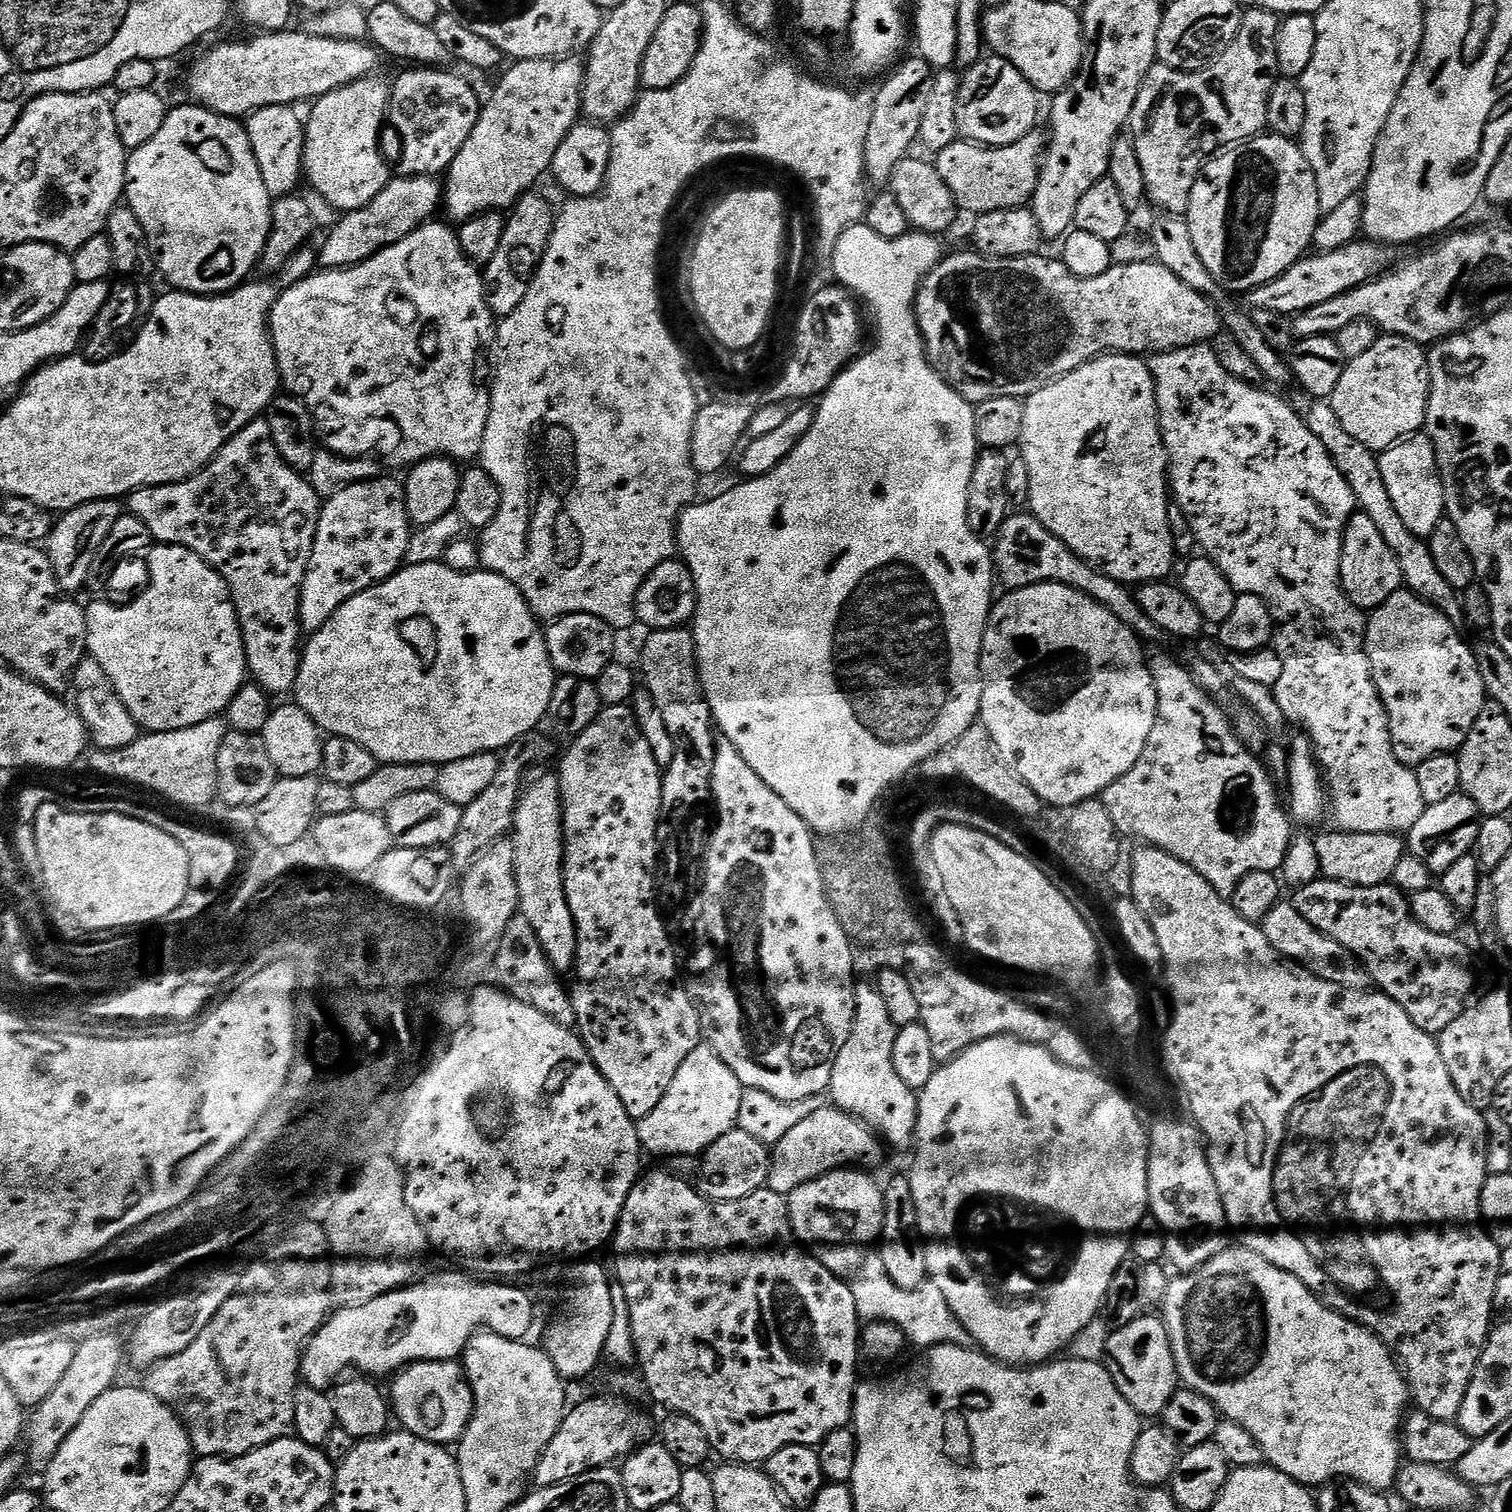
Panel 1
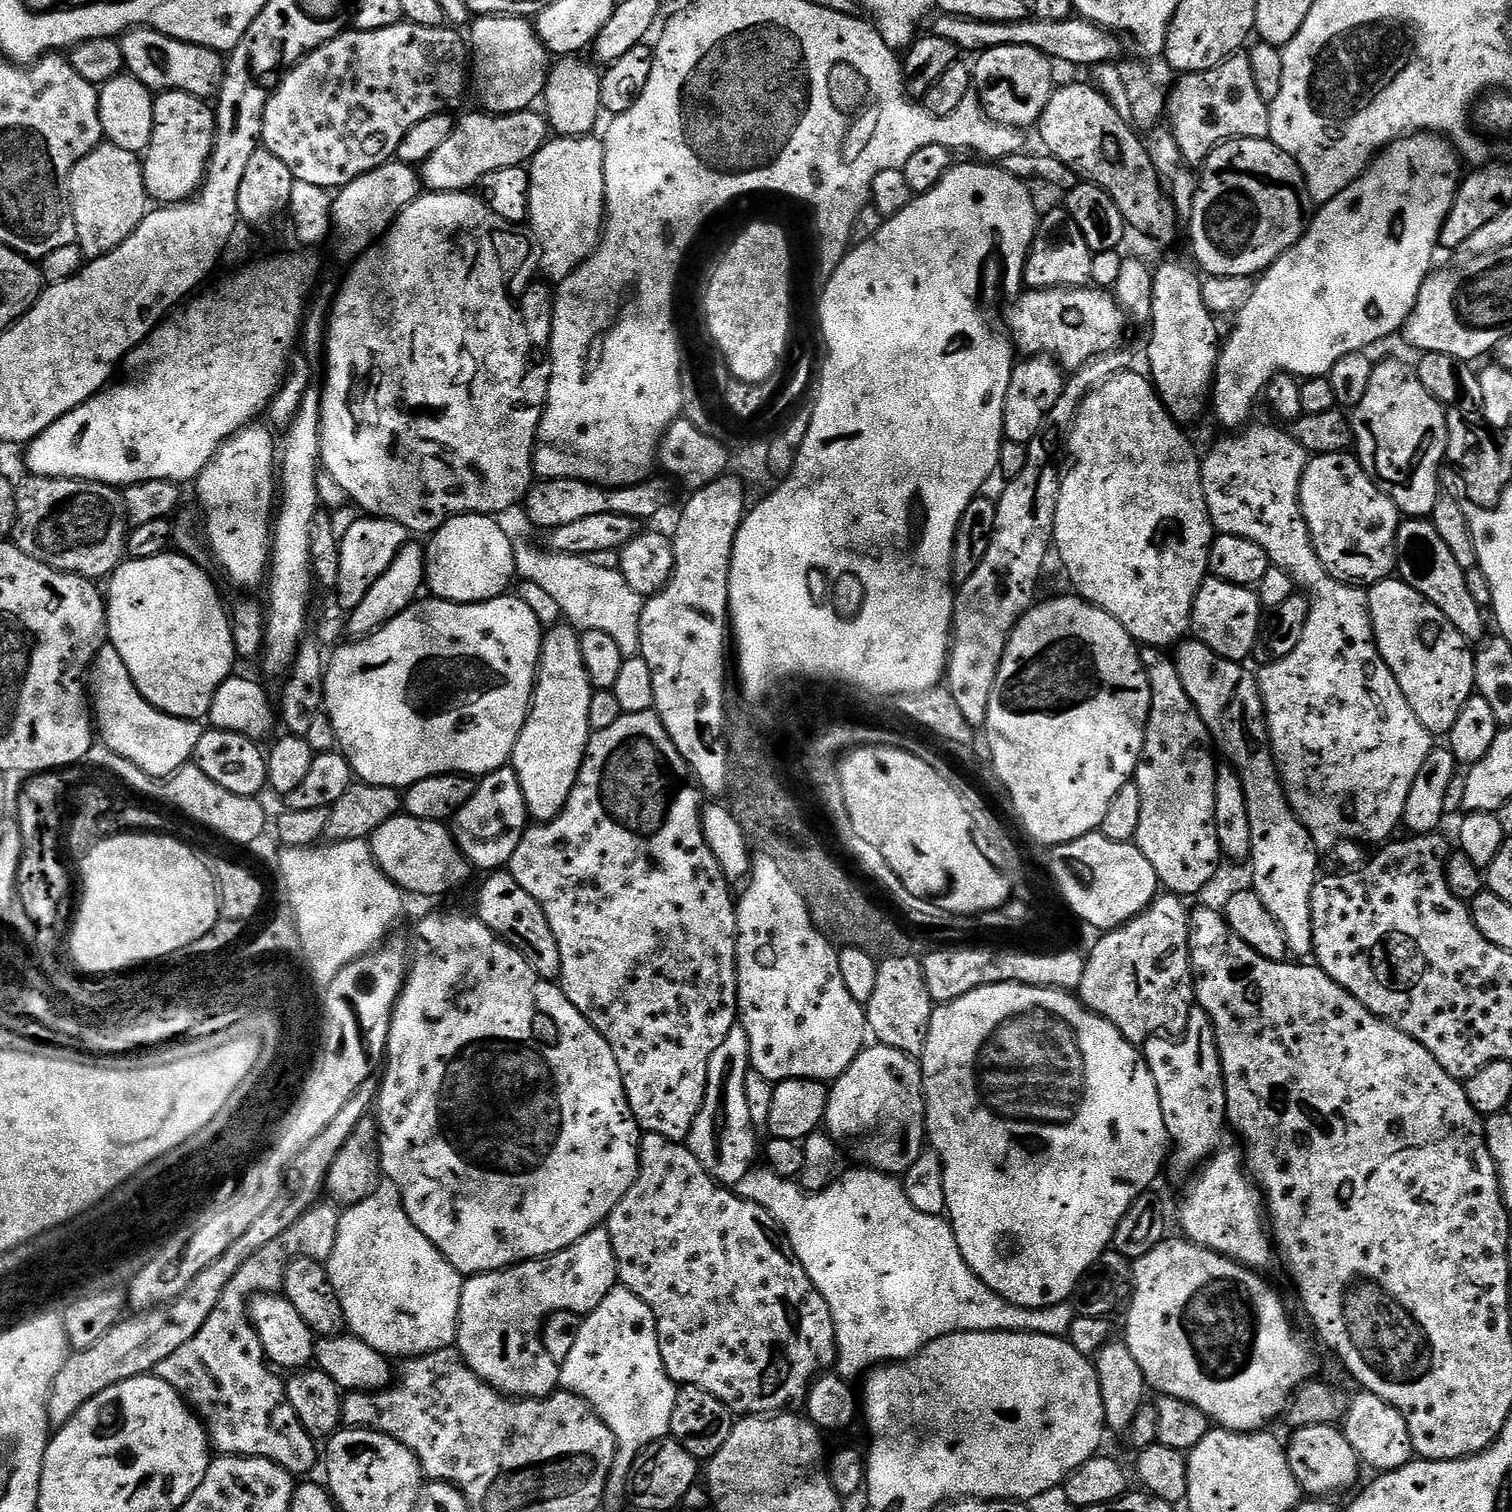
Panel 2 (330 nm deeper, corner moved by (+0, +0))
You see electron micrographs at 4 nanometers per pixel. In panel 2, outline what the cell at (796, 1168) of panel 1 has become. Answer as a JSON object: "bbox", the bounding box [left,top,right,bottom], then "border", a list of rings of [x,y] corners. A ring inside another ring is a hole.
{"bbox":[824,1042,926,1174],"border":[[[879,1042],[873,1043],[871,1046],[865,1047],[854,1058],[854,1062],[844,1071],[840,1077],[828,1089],[828,1105],[826,1106],[826,1114],[824,1115],[824,1124],[826,1131],[837,1144],[841,1145],[845,1153],[848,1152],[852,1156],[857,1156],[861,1161],[861,1165],[867,1166],[873,1170],[879,1170],[889,1174],[902,1174],[910,1166],[914,1166],[914,1158],[918,1158],[921,1152],[926,1148],[926,1129],[924,1127],[924,1071],[920,1069],[919,1063],[913,1057],[908,1056],[902,1050],[894,1050],[887,1048],[886,1045]]]}

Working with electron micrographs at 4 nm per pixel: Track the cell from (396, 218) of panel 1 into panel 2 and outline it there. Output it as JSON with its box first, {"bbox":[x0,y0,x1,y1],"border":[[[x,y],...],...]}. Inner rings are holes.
{"bbox":[419,110,550,192],"border":[[[477,110],[455,121],[450,138],[419,169],[423,187],[429,192],[466,192],[475,189],[490,170],[502,166],[524,166],[544,147],[550,136],[547,119],[539,111],[527,110],[491,115]]]}

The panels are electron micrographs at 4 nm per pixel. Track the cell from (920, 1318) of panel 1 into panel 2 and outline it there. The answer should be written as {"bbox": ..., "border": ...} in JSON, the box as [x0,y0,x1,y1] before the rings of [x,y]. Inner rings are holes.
{"bbox":[734,1166,1077,1377],"border":[[[756,1166],[734,1186],[737,1196],[762,1206],[771,1214],[784,1232],[792,1255],[804,1267],[822,1298],[826,1298],[830,1318],[834,1318],[834,1368],[839,1375],[863,1377],[877,1366],[911,1360],[930,1342],[955,1332],[1025,1332],[1067,1337],[1077,1317],[1071,1303],[1023,1308],[1006,1302],[1006,1298],[994,1294],[994,1290],[966,1266],[952,1225],[944,1216],[914,1210],[910,1198],[906,1198],[903,1183],[895,1175],[867,1166],[859,1170],[861,1172],[845,1171],[830,1187],[810,1193],[805,1192],[795,1179],[774,1174],[767,1166]]]}

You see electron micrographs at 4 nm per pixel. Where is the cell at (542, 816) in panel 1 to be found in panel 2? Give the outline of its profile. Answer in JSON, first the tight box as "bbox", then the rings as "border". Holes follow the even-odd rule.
{"bbox":[511,622,592,822],"border":[[[567,622],[543,633],[540,642],[540,666],[536,670],[536,688],[532,706],[512,751],[511,768],[522,786],[529,817],[536,822],[555,818],[566,806],[570,790],[578,778],[590,735],[590,698],[592,683],[586,674],[580,649],[580,632]]]}

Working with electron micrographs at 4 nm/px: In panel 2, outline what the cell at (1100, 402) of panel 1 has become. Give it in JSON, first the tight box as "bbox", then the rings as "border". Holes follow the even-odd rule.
{"bbox":[1052,371,1214,650],"border":[[[1132,371],[1119,372],[1114,378],[1098,386],[1087,396],[1078,410],[1072,434],[1068,437],[1066,445],[1067,455],[1072,455],[1072,465],[1066,468],[1060,481],[1052,538],[1055,551],[1060,551],[1060,560],[1064,563],[1065,570],[1068,571],[1068,580],[1076,587],[1073,588],[1075,595],[1113,616],[1132,635],[1137,645],[1168,650],[1179,645],[1189,635],[1194,598],[1202,582],[1209,575],[1208,555],[1212,549],[1214,529],[1204,497],[1204,483],[1200,477],[1201,457],[1199,455],[1196,457],[1196,448],[1192,445],[1191,438],[1184,433],[1187,431],[1168,413],[1151,379],[1147,375],[1139,376],[1138,373]]]}

